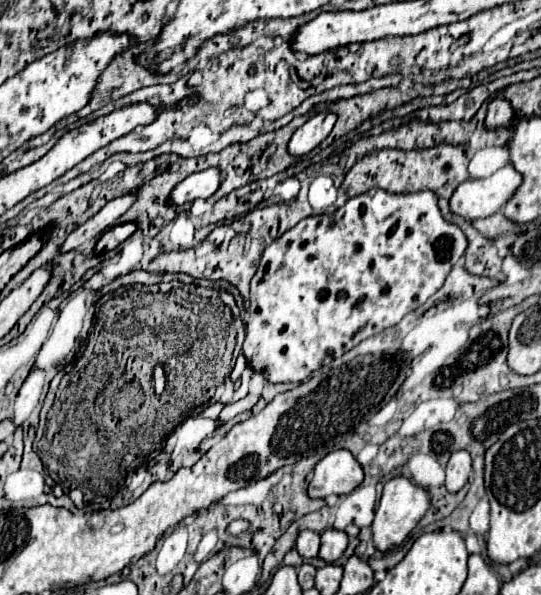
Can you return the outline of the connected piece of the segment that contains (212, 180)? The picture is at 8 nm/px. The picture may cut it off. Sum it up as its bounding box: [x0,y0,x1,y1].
[171,168,223,204]

